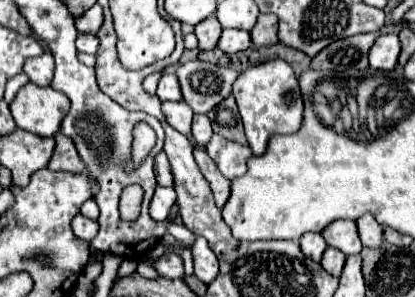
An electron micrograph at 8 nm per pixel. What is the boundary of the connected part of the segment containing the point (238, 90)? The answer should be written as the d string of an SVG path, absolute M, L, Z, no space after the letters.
M282 59L266 61L262 65L250 67L238 75L232 87L232 95L238 103L244 131L254 155L262 155L268 147L272 135L290 135L296 133L304 119L304 101L300 93L298 79L290 65Z

